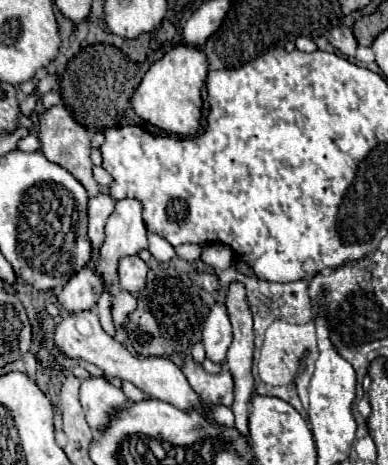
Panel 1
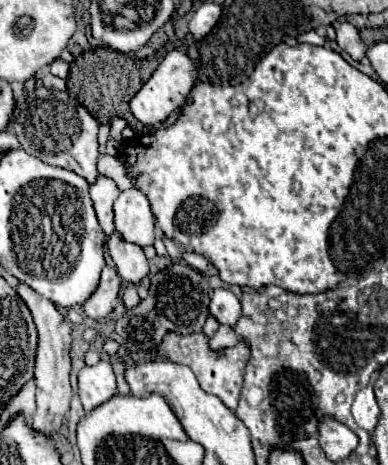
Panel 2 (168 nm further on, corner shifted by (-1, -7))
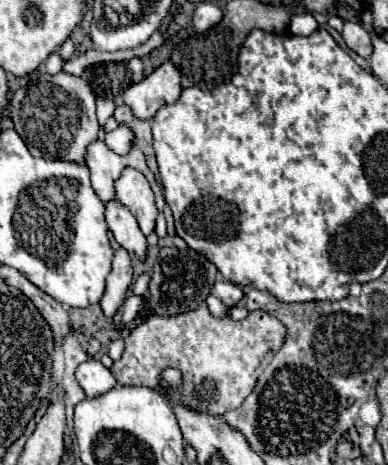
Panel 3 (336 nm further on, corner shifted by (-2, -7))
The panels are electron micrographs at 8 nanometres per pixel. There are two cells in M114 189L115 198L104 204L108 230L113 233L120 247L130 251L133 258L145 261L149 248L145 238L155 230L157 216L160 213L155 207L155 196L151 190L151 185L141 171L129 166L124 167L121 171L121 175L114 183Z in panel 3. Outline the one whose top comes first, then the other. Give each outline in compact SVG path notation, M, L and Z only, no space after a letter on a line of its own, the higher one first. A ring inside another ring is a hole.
M124 167L114 183L115 198L133 213L146 236L155 230L158 213L155 196L147 177L133 167Z
M117 198L107 201L105 206L105 221L108 230L113 233L116 242L120 247L130 251L130 255L139 260L145 261L147 249L149 248L146 235L141 232L139 222L129 211L126 205L120 203Z

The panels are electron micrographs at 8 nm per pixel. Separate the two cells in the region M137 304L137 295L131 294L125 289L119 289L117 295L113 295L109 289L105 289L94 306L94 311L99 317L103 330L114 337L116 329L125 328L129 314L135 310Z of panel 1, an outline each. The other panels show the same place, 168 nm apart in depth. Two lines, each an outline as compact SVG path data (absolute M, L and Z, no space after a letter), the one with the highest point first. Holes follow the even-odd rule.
M105 289L99 297L96 306L94 306L94 311L96 311L97 317L101 327L107 334L114 337L116 334L116 326L112 320L112 298L114 295L110 292L109 289Z
M119 289L117 295L112 298L112 320L116 329L125 328L128 317L138 304L137 295L131 294L125 289Z

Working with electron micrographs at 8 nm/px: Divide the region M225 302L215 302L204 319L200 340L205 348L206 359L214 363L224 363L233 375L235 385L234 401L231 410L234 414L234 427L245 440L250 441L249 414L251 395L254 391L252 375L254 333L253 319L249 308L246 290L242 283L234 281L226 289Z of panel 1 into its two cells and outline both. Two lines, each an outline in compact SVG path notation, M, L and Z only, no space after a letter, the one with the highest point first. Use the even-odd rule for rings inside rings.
M234 281L230 284L230 288L226 289L226 300L230 322L232 325L232 344L229 347L227 356L224 362L226 369L229 369L231 375L233 375L233 381L235 385L234 401L231 405L231 410L234 414L234 427L237 428L239 434L244 437L245 440L250 441L250 430L249 430L249 414L250 414L250 402L251 395L254 391L254 377L252 375L252 364L253 364L253 352L254 352L254 333L253 333L253 319L251 310L249 308L246 290L242 283Z
M215 302L204 319L200 340L206 359L224 363L232 344L232 325L225 302Z

